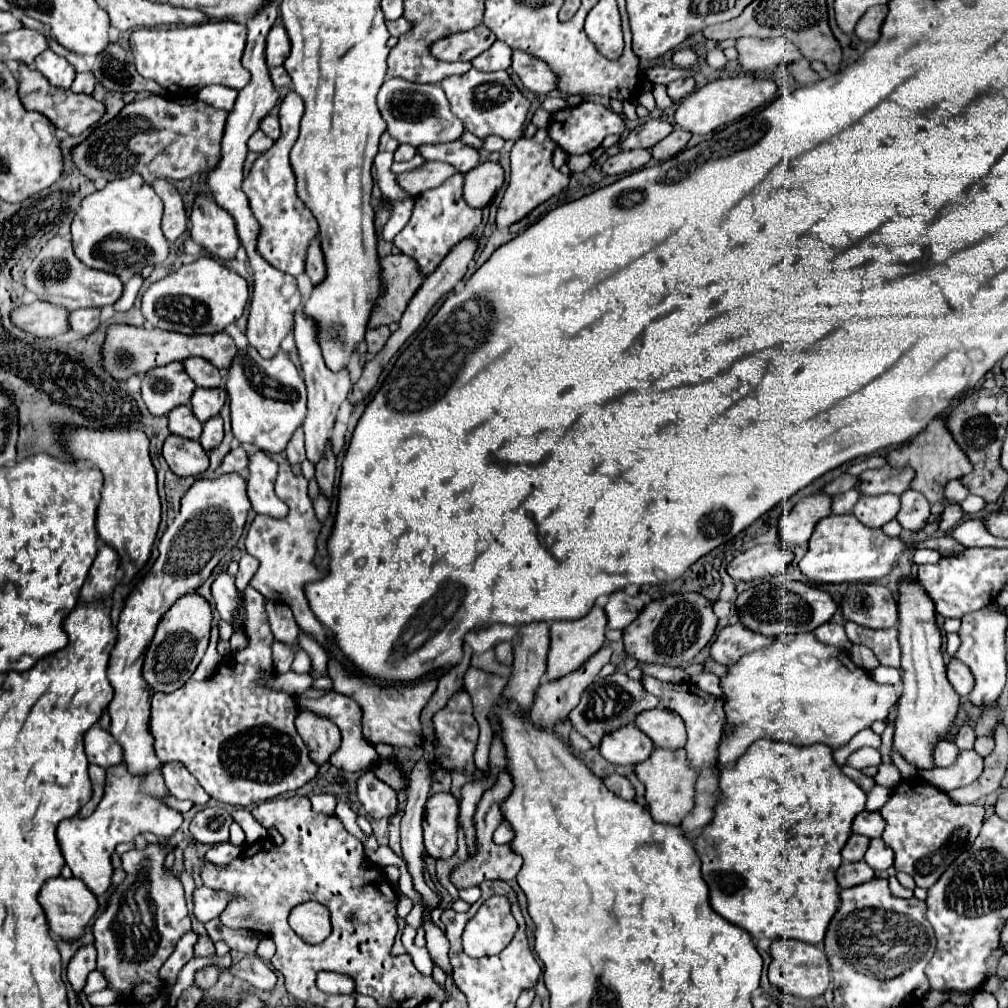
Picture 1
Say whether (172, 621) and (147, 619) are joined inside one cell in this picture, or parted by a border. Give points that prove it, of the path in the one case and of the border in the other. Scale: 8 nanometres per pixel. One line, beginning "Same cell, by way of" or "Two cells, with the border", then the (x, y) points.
Two cells, with the border (148, 647), (153, 641), (161, 618), (167, 613), (167, 610), (171, 609), (171, 606), (175, 605), (175, 602), (179, 601), (179, 598), (184, 596)

